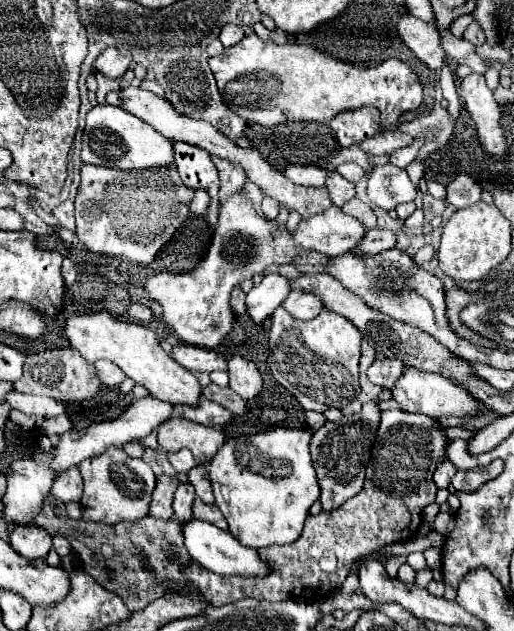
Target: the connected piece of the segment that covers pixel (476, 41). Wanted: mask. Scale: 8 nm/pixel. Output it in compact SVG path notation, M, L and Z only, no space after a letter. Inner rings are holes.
M474 19L468 27L466 27L466 31L464 31L464 37L468 39L468 41L472 41L472 45L482 45L484 41L486 41L486 35L484 35L484 29L480 27L480 23Z

